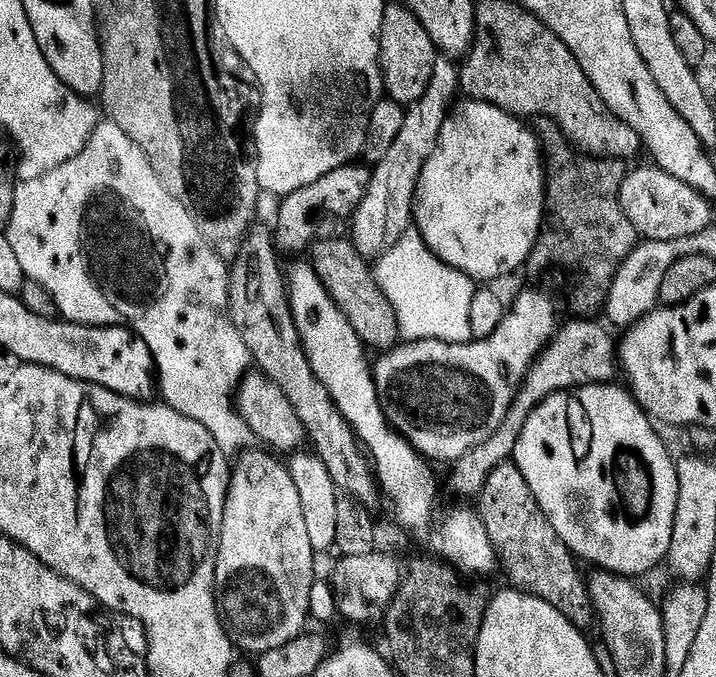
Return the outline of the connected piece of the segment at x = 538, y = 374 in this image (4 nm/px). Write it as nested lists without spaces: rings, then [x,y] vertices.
[[[569,319],[569,324],[559,329],[552,341],[541,350],[540,356],[532,364],[532,369],[516,391],[514,402],[498,430],[482,446],[474,446],[462,458],[451,465],[452,473],[448,476],[448,488],[456,496],[479,497],[486,486],[490,474],[494,473],[500,464],[512,460],[512,452],[518,446],[518,438],[522,434],[522,426],[526,426],[526,418],[546,398],[556,392],[567,392],[570,388],[584,388],[588,384],[611,384],[621,371],[618,359],[618,344],[607,332],[609,329],[595,319]]]

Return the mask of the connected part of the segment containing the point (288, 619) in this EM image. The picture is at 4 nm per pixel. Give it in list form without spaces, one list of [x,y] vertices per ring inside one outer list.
[[[248,450],[232,468],[232,481],[228,487],[226,510],[222,520],[220,549],[216,559],[216,609],[224,623],[226,634],[233,645],[244,652],[261,654],[286,646],[303,635],[310,624],[311,588],[318,579],[318,554],[310,546],[302,502],[290,478],[288,465],[283,459],[275,460],[273,453]]]

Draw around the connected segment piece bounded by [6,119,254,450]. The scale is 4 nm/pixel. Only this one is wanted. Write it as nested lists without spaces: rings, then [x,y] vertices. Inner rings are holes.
[[[110,119],[97,123],[95,130],[92,131],[92,137],[86,142],[84,149],[74,158],[70,158],[70,162],[62,162],[62,166],[58,166],[58,170],[50,170],[50,174],[42,174],[42,178],[17,183],[14,194],[14,210],[6,229],[6,235],[10,246],[14,246],[14,254],[18,257],[25,277],[34,283],[40,283],[50,292],[54,302],[57,303],[59,315],[63,319],[67,320],[69,324],[131,328],[150,346],[158,373],[158,392],[163,403],[167,404],[169,408],[178,410],[178,414],[186,414],[186,418],[194,418],[194,422],[206,426],[206,430],[210,430],[210,434],[214,434],[218,446],[222,446],[225,450],[233,450],[232,448],[248,450],[253,447],[252,428],[242,419],[240,411],[234,407],[236,390],[240,387],[240,381],[249,371],[253,358],[248,353],[248,347],[242,334],[236,329],[236,323],[232,321],[232,313],[228,305],[229,265],[214,251],[212,245],[202,234],[200,227],[196,225],[194,217],[186,210],[186,206],[182,206],[182,202],[178,202],[166,190],[166,186],[162,186],[154,166],[148,161],[140,147],[128,137],[126,130],[122,130],[122,126],[118,126]]]

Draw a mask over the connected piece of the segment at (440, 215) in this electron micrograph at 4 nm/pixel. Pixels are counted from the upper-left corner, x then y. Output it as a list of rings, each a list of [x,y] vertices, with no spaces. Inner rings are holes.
[[[468,98],[465,101],[465,104],[457,103],[451,109],[450,115],[442,126],[442,134],[438,134],[434,154],[430,154],[430,158],[418,178],[414,205],[414,226],[420,236],[428,243],[428,248],[444,264],[457,268],[459,272],[470,277],[473,282],[492,282],[488,280],[500,280],[503,276],[508,276],[511,272],[518,270],[521,271],[525,267],[528,255],[531,254],[531,248],[539,238],[541,229],[545,227],[545,159],[536,133],[523,119],[511,116],[509,112],[503,112],[502,109],[493,104],[483,104],[481,100]]]

